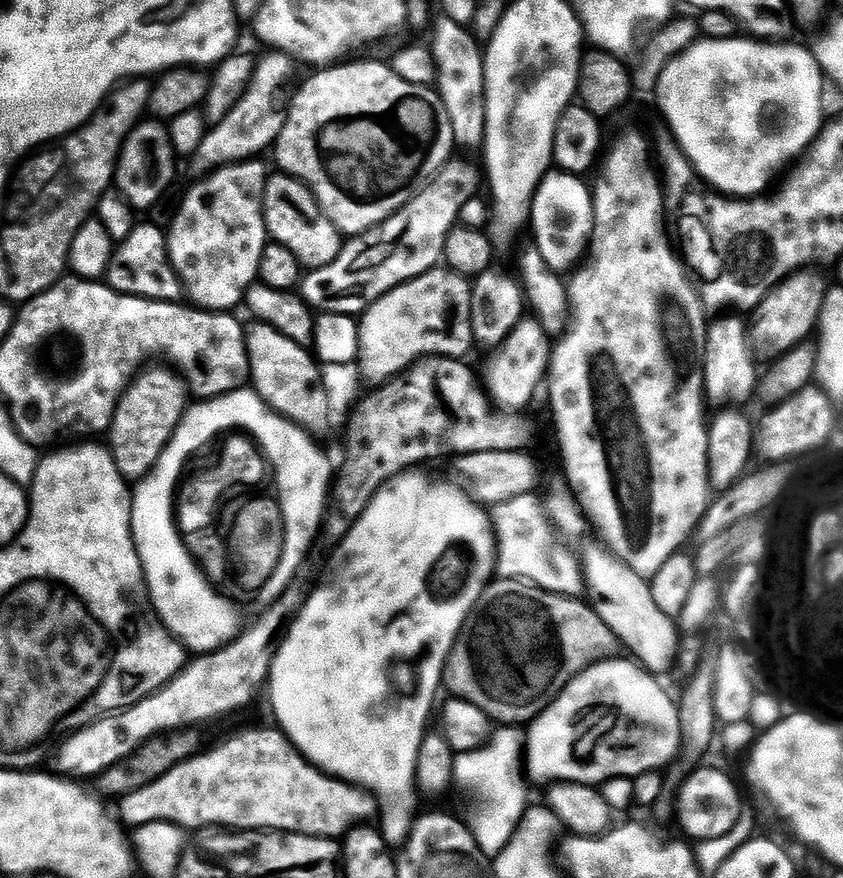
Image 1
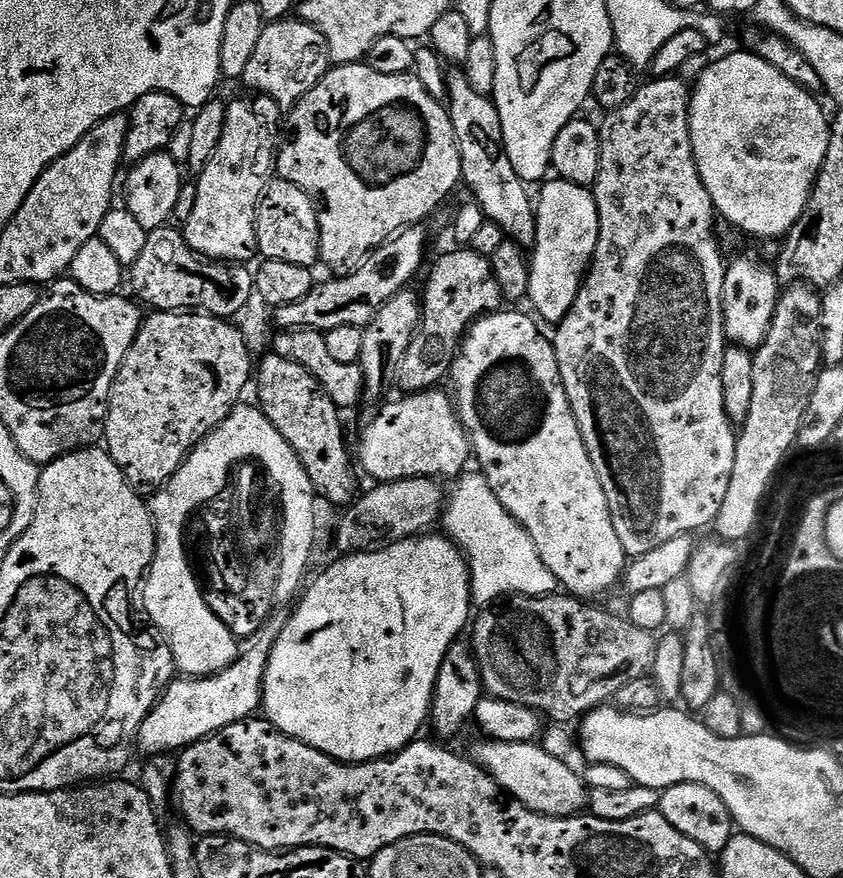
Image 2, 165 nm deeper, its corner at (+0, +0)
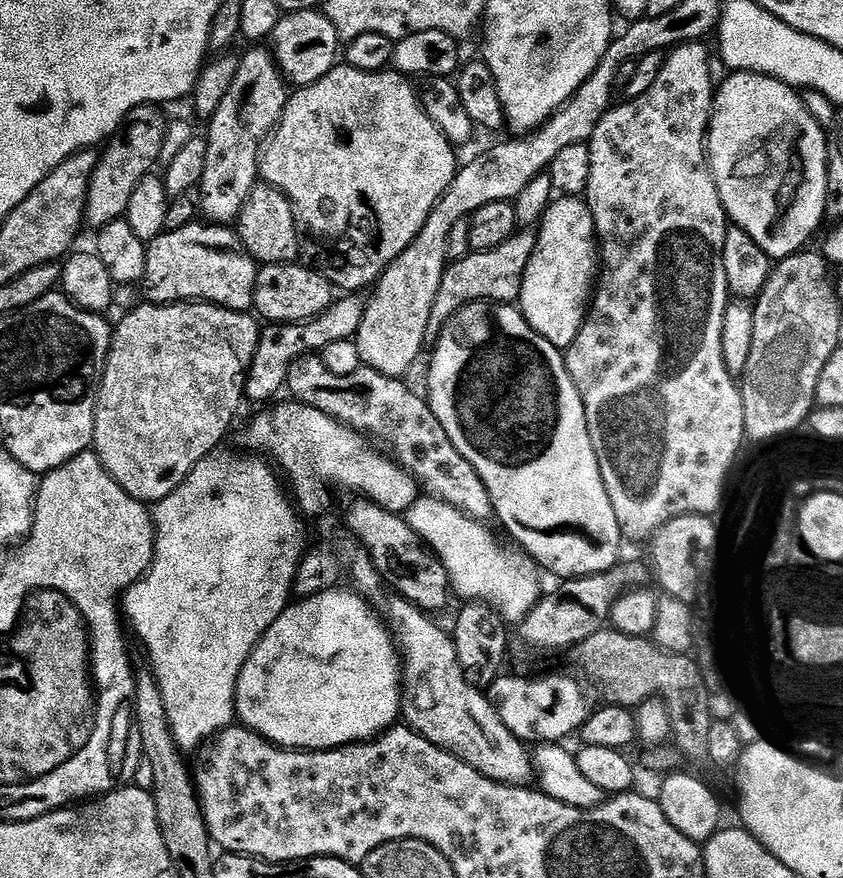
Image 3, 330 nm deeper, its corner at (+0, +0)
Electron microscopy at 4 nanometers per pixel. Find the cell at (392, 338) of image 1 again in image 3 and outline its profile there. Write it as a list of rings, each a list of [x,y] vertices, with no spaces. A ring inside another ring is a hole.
[[[524,226],[509,240],[502,242],[502,246],[485,252],[472,252],[455,266],[445,268],[444,277],[438,286],[438,298],[434,298],[434,310],[430,310],[426,341],[439,340],[444,327],[470,304],[477,302],[512,304],[519,301],[524,275],[528,270],[528,263],[536,253],[537,241],[537,233],[531,227]]]

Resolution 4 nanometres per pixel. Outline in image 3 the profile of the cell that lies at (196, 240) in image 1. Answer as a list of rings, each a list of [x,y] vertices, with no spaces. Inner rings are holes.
[[[252,46],[245,56],[239,57],[237,66],[237,74],[230,83],[229,90],[222,100],[222,104],[218,106],[218,110],[210,119],[207,125],[208,133],[206,139],[208,141],[208,149],[206,150],[206,170],[202,174],[202,182],[198,189],[198,196],[201,196],[200,204],[204,207],[204,212],[209,221],[215,222],[221,226],[231,225],[240,217],[240,211],[252,189],[258,183],[260,176],[260,162],[262,153],[272,135],[279,124],[284,107],[288,105],[290,95],[290,84],[286,79],[284,72],[281,71],[280,65],[277,63],[275,55],[271,51],[268,52],[264,46]]]

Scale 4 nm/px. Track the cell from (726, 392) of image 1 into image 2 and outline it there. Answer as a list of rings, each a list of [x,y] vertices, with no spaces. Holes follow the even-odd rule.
[[[740,256],[727,265],[722,286],[724,307],[724,335],[737,348],[755,350],[760,347],[770,330],[776,302],[782,291],[781,281],[775,271],[748,256]]]

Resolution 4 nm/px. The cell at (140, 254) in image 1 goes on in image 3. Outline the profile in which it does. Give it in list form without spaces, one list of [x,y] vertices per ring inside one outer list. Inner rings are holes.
[[[203,223],[173,227],[147,245],[143,279],[148,284],[147,299],[153,304],[211,302],[235,312],[248,312],[256,298],[256,261],[231,227]]]

